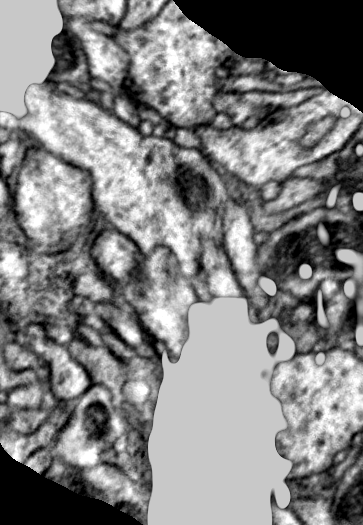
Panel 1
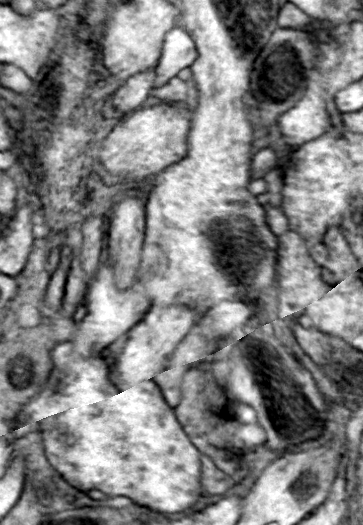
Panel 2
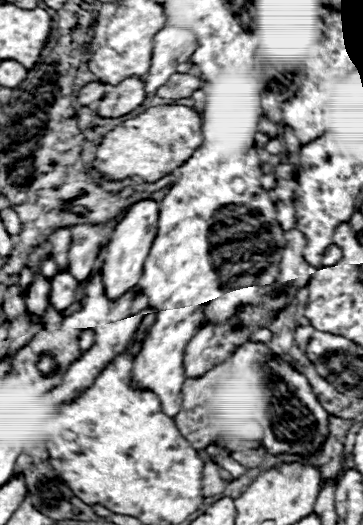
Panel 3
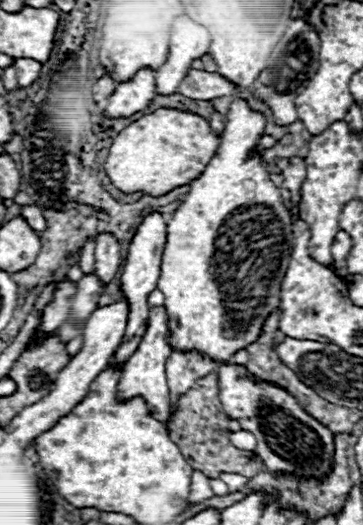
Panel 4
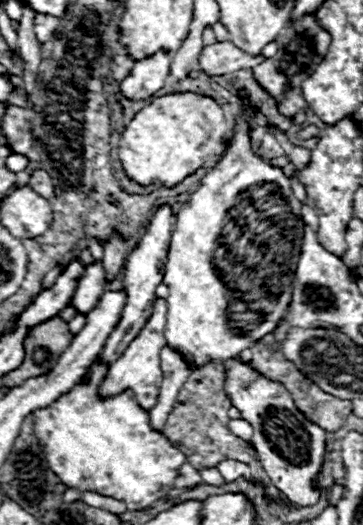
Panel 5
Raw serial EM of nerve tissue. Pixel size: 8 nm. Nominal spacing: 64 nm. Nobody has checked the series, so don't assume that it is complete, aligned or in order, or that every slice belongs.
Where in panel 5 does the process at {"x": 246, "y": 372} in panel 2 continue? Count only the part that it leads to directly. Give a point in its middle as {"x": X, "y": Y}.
{"x": 290, "y": 451}

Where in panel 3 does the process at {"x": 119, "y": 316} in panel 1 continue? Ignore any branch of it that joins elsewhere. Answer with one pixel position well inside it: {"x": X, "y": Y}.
{"x": 63, "y": 294}

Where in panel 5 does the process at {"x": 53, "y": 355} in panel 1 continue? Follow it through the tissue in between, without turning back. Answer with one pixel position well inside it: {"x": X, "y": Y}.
{"x": 26, "y": 215}

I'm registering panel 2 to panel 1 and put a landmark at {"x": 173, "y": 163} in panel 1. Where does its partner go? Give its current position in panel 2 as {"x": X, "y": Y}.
{"x": 245, "y": 226}

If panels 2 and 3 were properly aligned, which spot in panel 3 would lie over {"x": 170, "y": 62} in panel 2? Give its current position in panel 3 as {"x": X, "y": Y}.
{"x": 165, "y": 60}

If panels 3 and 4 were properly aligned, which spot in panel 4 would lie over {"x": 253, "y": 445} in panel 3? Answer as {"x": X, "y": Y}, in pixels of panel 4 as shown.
{"x": 244, "y": 454}

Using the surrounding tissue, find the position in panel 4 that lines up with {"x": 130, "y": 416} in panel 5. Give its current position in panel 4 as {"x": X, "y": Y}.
{"x": 141, "y": 430}

